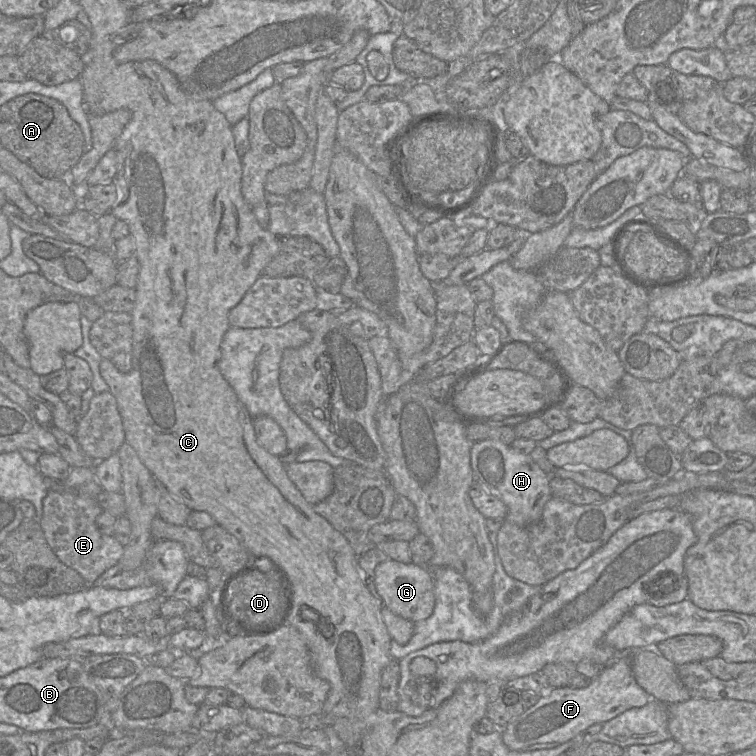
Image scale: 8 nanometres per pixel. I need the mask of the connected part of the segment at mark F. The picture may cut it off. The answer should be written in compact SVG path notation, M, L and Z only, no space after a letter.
M622 657L604 667L589 686L553 688L548 696L541 696L538 702L527 708L502 729L504 744L512 750L531 751L550 749L563 744L596 723L605 723L624 711L645 706L651 696L636 682L630 657Z

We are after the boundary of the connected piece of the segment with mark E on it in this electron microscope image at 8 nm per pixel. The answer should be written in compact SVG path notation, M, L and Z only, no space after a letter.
M71 468L63 485L62 490L48 489L39 525L56 557L78 572L87 585L93 585L102 573L118 563L124 547L113 535L102 534L96 527L95 520L103 511L97 497L103 489L94 475L94 468Z

